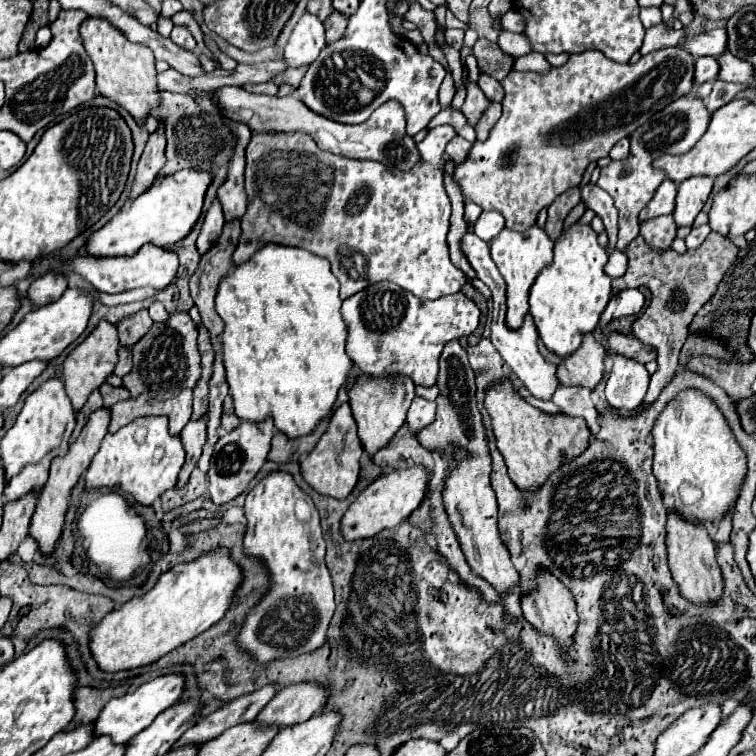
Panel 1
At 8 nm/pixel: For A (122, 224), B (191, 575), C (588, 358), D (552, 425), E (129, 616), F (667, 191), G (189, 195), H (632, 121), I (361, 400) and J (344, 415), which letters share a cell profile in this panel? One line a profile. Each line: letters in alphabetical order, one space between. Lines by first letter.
A G
B E
C
D
F
H
I
J

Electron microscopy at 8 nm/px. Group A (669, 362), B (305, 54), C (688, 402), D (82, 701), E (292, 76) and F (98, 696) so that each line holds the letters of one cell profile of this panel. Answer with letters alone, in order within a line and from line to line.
A
B
C
D F
E

